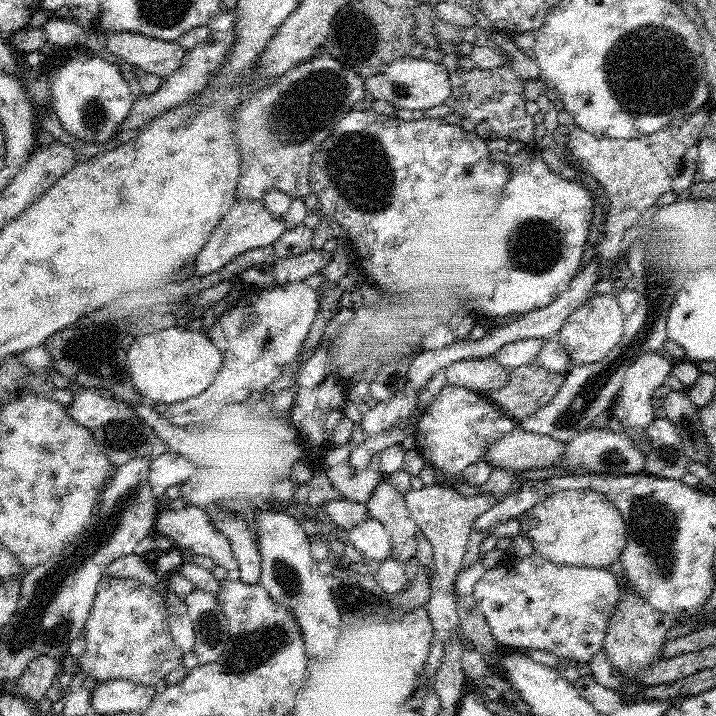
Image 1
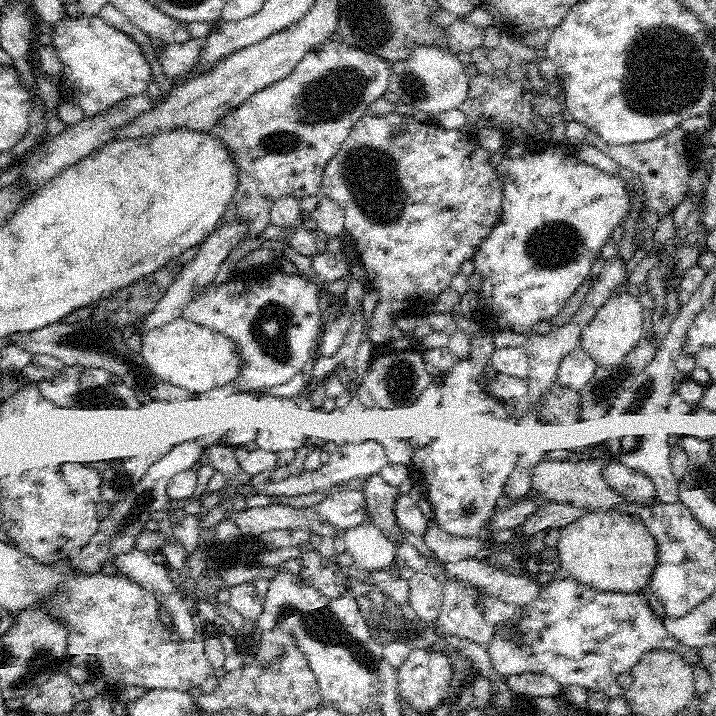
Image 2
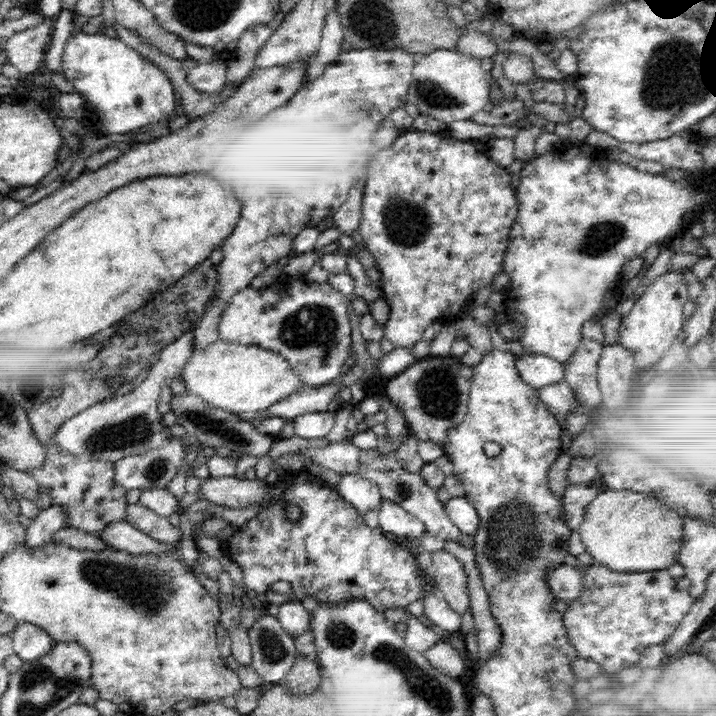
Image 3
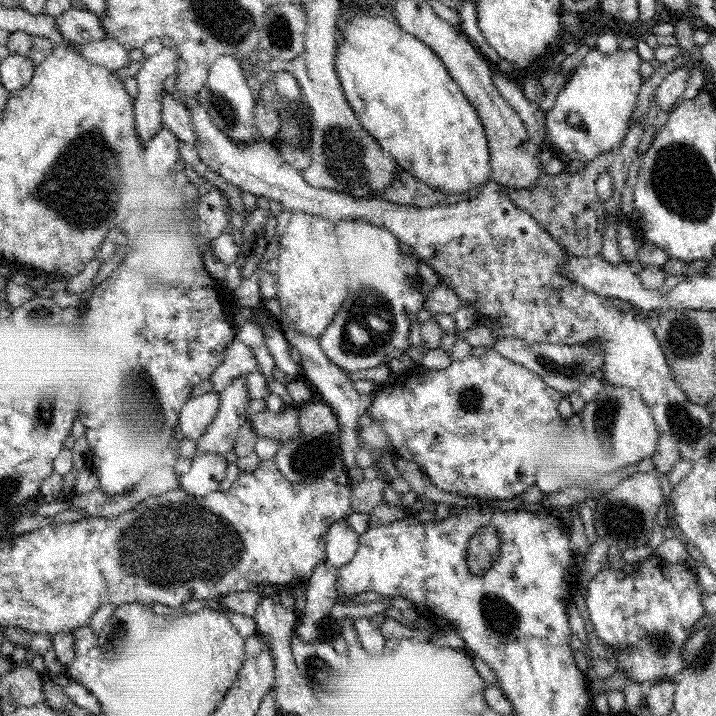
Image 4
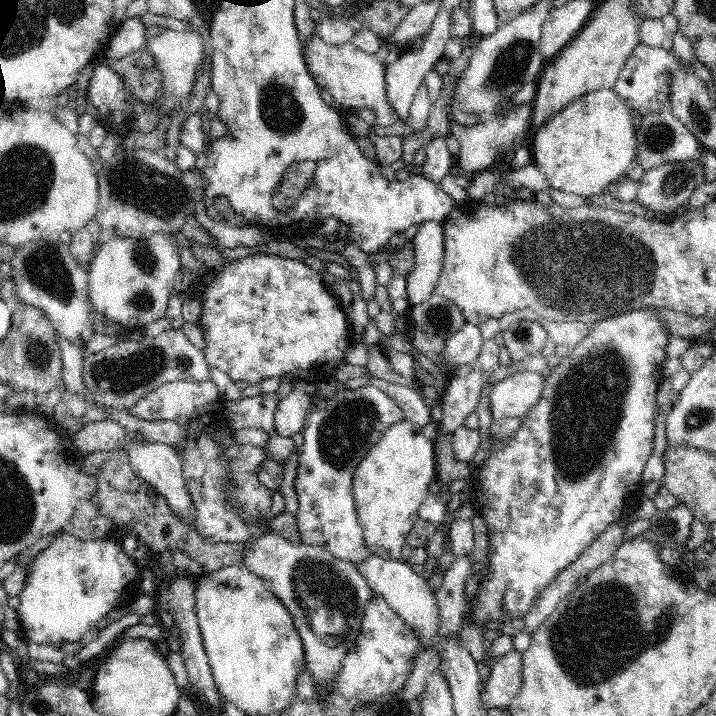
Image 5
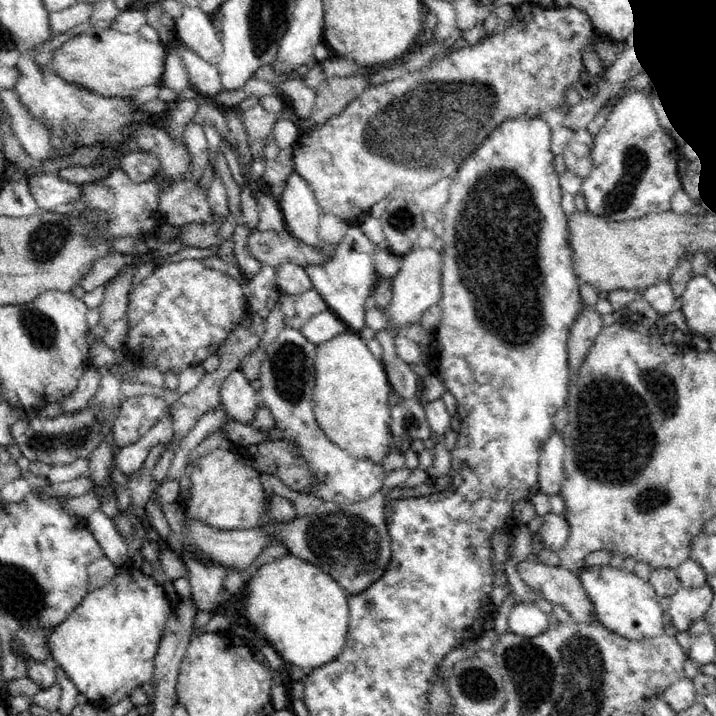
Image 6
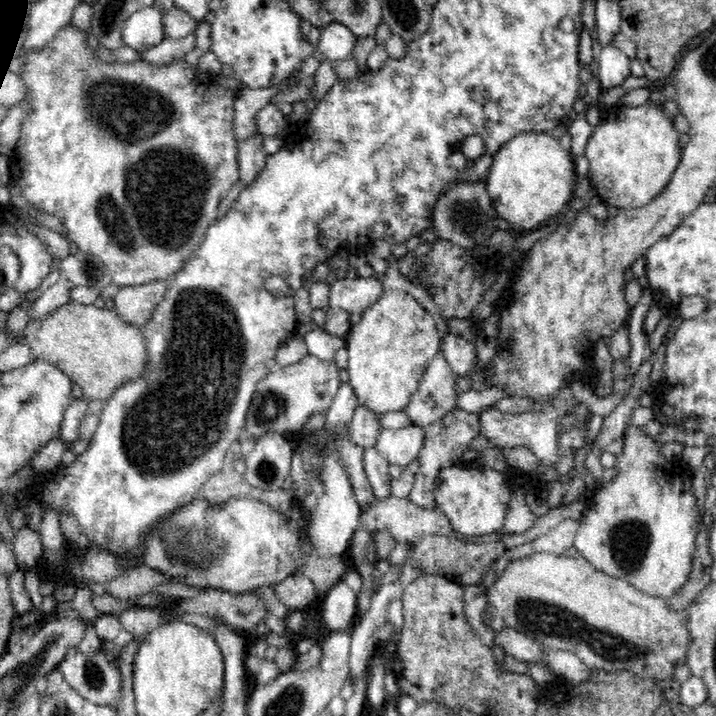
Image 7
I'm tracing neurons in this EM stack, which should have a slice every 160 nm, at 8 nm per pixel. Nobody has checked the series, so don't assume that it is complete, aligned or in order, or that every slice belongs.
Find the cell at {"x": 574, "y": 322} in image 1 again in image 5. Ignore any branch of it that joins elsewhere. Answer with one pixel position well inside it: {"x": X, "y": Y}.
{"x": 355, "y": 79}

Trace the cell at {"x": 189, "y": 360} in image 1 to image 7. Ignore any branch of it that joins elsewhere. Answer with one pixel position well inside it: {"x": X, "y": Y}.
{"x": 388, "y": 351}

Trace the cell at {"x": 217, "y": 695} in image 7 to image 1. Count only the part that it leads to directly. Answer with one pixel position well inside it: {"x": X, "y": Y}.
{"x": 582, "y": 528}

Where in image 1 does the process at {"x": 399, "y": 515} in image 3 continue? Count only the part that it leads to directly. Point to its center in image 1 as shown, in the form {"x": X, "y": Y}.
{"x": 371, "y": 537}

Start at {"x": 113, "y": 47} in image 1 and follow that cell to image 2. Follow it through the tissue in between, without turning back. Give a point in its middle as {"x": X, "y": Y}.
{"x": 143, "y": 15}

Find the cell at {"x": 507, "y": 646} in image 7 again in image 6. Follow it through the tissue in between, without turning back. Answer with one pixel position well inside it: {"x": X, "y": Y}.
{"x": 50, "y": 191}

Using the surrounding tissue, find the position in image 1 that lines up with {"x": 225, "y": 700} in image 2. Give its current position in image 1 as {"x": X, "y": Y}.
{"x": 207, "y": 697}

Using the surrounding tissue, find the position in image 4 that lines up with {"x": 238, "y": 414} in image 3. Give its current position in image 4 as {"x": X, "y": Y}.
{"x": 274, "y": 252}

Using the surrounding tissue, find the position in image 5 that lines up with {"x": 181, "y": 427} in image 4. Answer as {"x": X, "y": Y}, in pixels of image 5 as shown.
{"x": 550, "y": 385}

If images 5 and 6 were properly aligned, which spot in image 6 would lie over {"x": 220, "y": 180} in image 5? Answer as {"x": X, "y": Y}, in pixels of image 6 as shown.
{"x": 67, "y": 217}

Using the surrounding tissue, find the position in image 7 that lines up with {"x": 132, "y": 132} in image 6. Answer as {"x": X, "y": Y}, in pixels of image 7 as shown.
{"x": 452, "y": 677}

